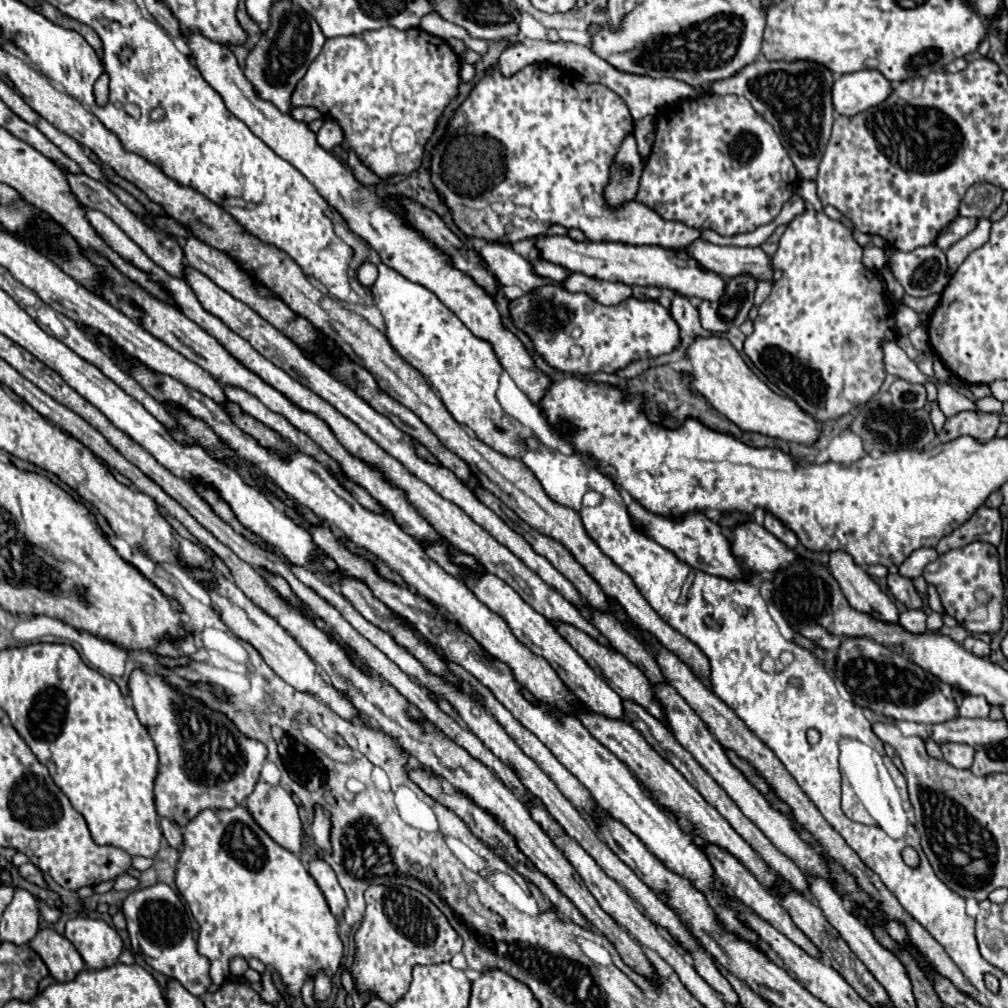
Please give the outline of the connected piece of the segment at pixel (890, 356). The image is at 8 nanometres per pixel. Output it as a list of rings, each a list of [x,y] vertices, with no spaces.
[[[885,340],[885,344],[881,344],[883,356],[885,356],[885,370],[887,374],[895,374],[903,380],[909,380],[913,384],[925,384],[929,378],[917,368],[917,364],[913,360],[907,358],[907,354],[897,346],[897,342]]]

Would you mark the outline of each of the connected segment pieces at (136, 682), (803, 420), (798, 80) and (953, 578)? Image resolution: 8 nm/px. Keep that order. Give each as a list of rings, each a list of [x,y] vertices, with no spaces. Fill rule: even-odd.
[[[137,668],[129,674],[127,684],[133,710],[149,730],[159,756],[155,778],[155,806],[159,816],[185,826],[205,808],[225,810],[243,804],[259,780],[267,756],[265,744],[239,734],[225,714],[175,690],[161,674],[147,674]],[[225,736],[229,736],[229,740]]]
[[[719,336],[697,338],[693,342],[693,346],[689,346],[689,350],[687,350],[687,358],[693,364],[691,390],[697,394],[703,394],[717,412],[727,416],[741,430],[759,432],[765,436],[781,438],[787,442],[799,442],[805,446],[813,446],[817,442],[817,438],[821,434],[819,422],[813,420],[813,416],[809,416],[807,412],[801,412],[801,408],[797,408],[795,400],[775,394],[765,382],[761,382],[753,374],[753,370],[745,364],[745,360],[739,356],[739,352],[731,346],[729,340],[719,338]],[[709,360],[715,360],[719,364],[717,372],[709,372],[705,368],[705,364]]]
[[[765,58],[745,66],[739,74],[719,80],[711,84],[713,94],[737,94],[751,98],[757,106],[753,106],[769,124],[773,124],[773,130],[777,132],[781,144],[785,144],[785,150],[789,152],[789,158],[793,160],[799,178],[801,180],[817,180],[817,166],[821,162],[821,156],[825,152],[831,126],[833,126],[833,104],[831,104],[831,86],[833,86],[833,72],[829,72],[825,66],[815,62],[769,62]]]
[[[971,542],[963,548],[949,550],[941,554],[935,562],[925,566],[923,578],[927,580],[927,584],[933,584],[937,588],[947,614],[953,616],[967,630],[993,634],[1001,628],[1003,578],[1001,578],[999,554],[995,546],[987,542]],[[977,592],[981,592],[981,602],[977,600]]]

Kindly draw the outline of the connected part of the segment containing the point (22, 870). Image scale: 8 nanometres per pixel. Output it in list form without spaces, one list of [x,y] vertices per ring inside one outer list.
[[[25,862],[23,866],[19,866],[19,874],[21,874],[23,878],[27,878],[29,882],[41,886],[41,888],[47,888],[47,882],[45,882],[45,878],[43,878],[43,872],[41,872],[35,864]]]

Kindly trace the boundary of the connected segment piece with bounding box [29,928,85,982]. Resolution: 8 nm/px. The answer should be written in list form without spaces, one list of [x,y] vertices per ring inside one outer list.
[[[53,928],[39,930],[29,946],[43,958],[57,982],[69,982],[85,968],[85,962],[75,946]]]

